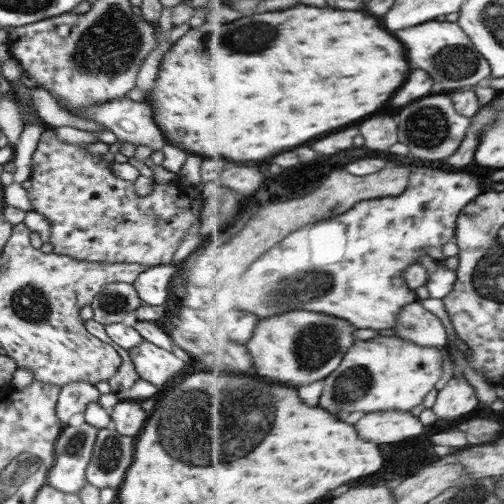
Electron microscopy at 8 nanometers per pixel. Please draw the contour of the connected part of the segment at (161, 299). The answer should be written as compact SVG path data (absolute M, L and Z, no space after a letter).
M168 263L148 267L133 282L141 302L148 306L166 305L170 294L175 291L172 280L176 267Z

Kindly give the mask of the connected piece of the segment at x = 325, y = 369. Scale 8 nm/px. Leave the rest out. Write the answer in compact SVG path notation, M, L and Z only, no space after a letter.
M296 309L259 321L255 335L248 341L255 356L255 374L274 378L288 386L312 384L334 374L348 351L357 343L358 327L345 318L331 314Z

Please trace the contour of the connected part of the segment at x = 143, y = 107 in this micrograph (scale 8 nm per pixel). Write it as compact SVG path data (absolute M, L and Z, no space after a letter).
M118 98L100 106L92 106L88 110L80 110L78 117L103 124L120 141L136 146L146 145L153 151L162 150L165 140L160 128L152 120L152 108L148 102Z

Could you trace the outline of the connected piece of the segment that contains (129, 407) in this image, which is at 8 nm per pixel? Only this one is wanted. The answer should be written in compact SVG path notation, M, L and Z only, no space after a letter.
M119 401L113 406L111 419L112 428L115 428L121 435L133 436L137 434L147 424L146 418L150 414L140 407L140 402L137 401Z

